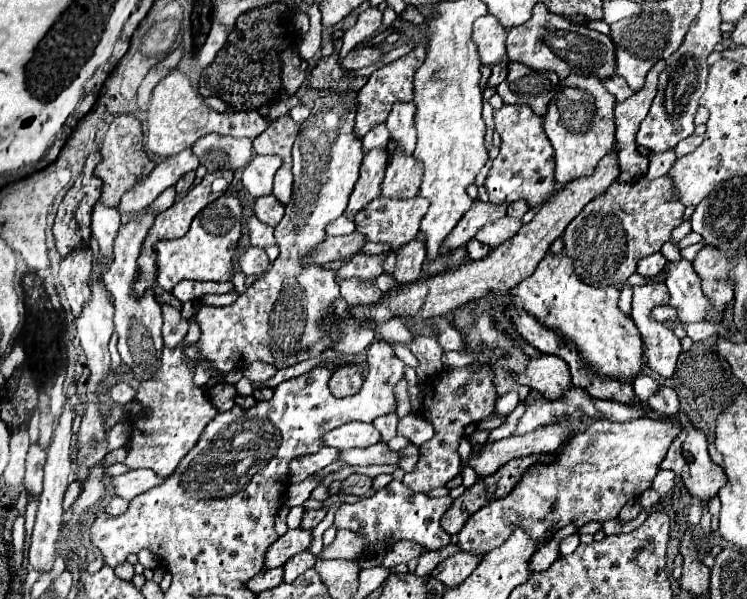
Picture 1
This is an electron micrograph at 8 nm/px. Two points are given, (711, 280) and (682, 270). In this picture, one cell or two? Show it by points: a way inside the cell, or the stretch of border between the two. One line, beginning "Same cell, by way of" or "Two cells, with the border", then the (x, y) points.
Two cells, with the border (693, 263), (694, 270), (701, 280), (702, 292), (711, 304), (705, 321)

